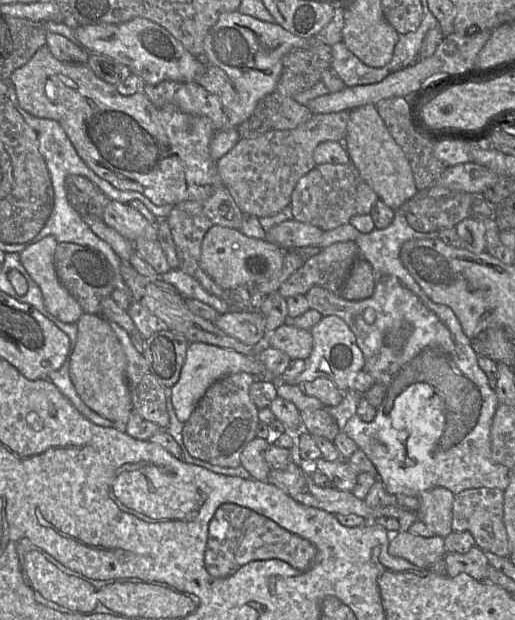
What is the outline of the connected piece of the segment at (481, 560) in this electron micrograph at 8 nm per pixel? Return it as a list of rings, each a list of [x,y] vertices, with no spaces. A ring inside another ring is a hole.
[[[476,545],[465,554],[446,553],[444,559],[448,577],[467,573],[477,581],[487,580],[489,561],[485,552]]]

